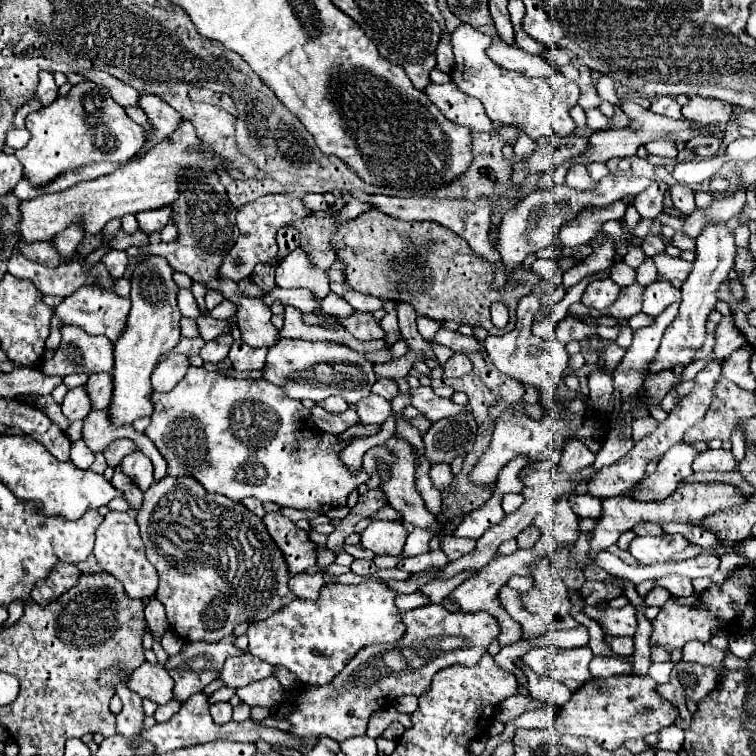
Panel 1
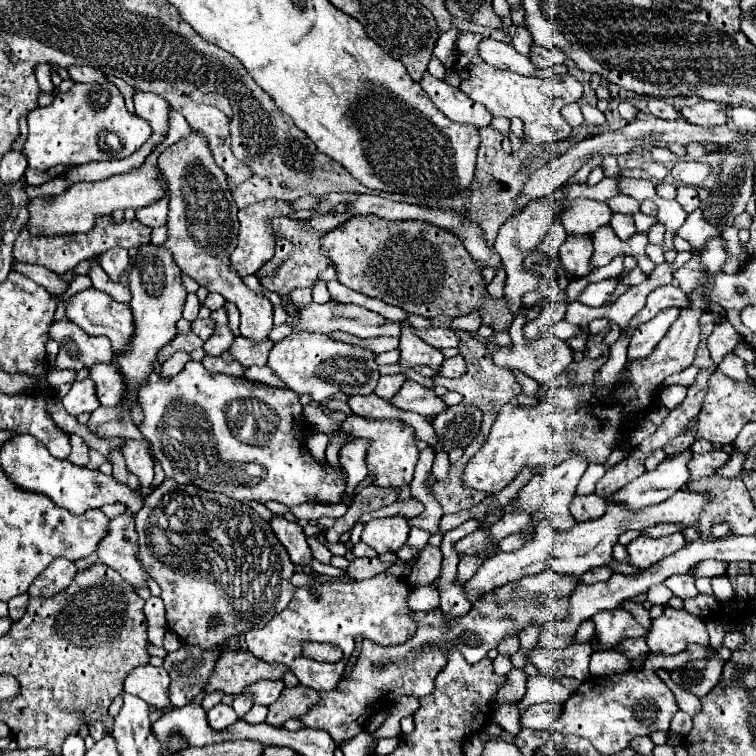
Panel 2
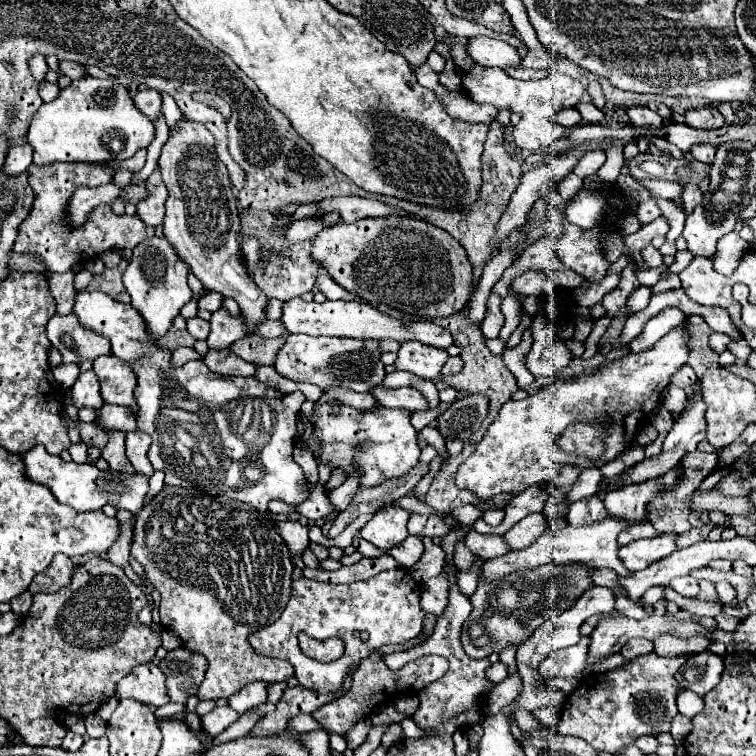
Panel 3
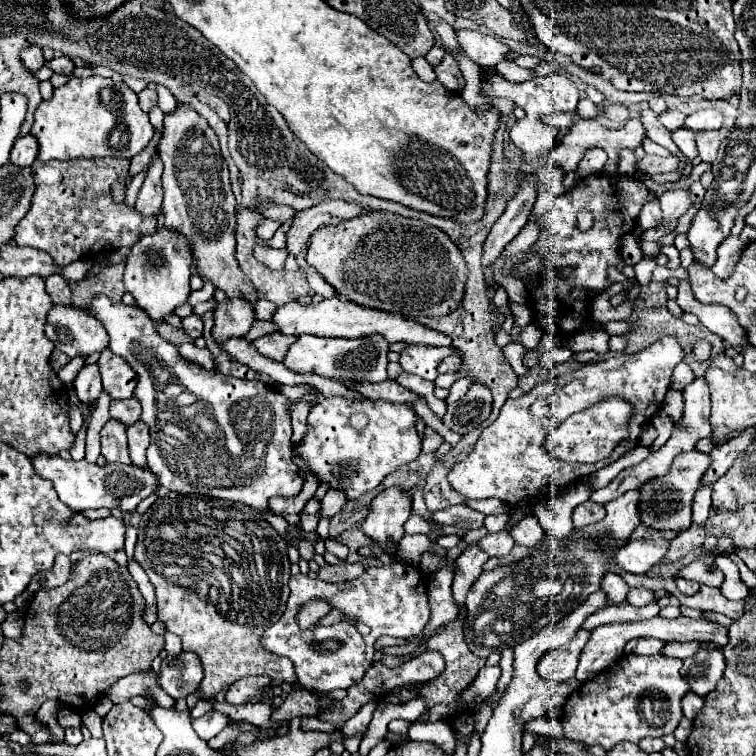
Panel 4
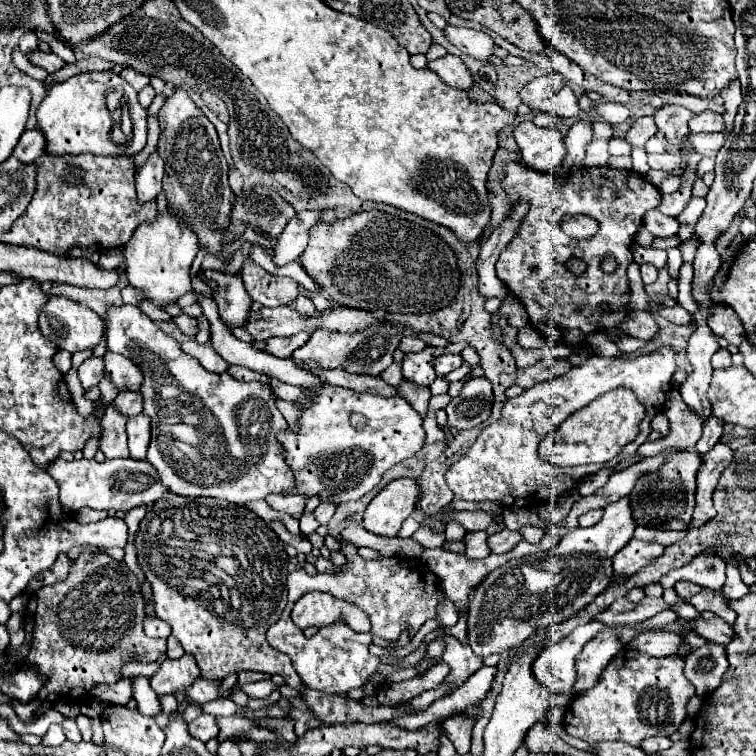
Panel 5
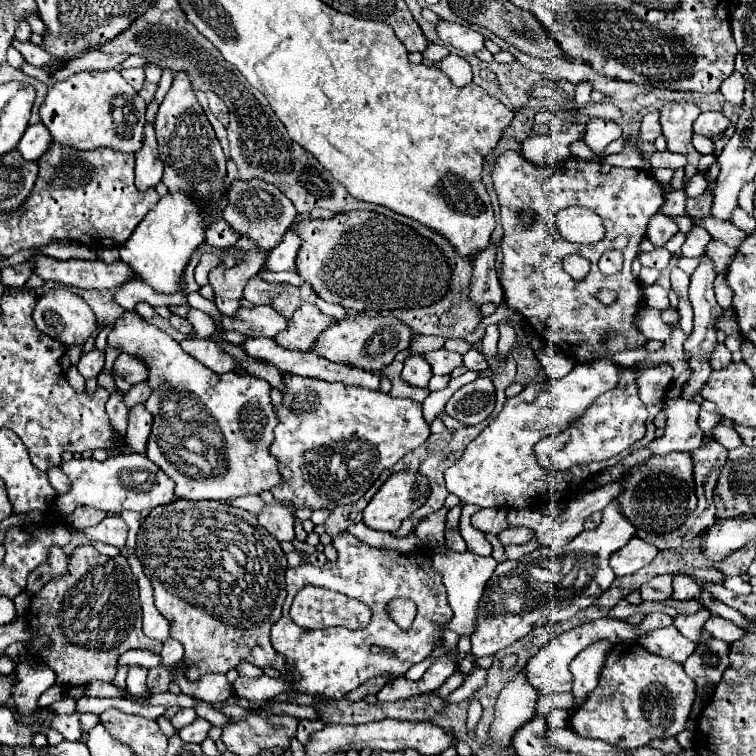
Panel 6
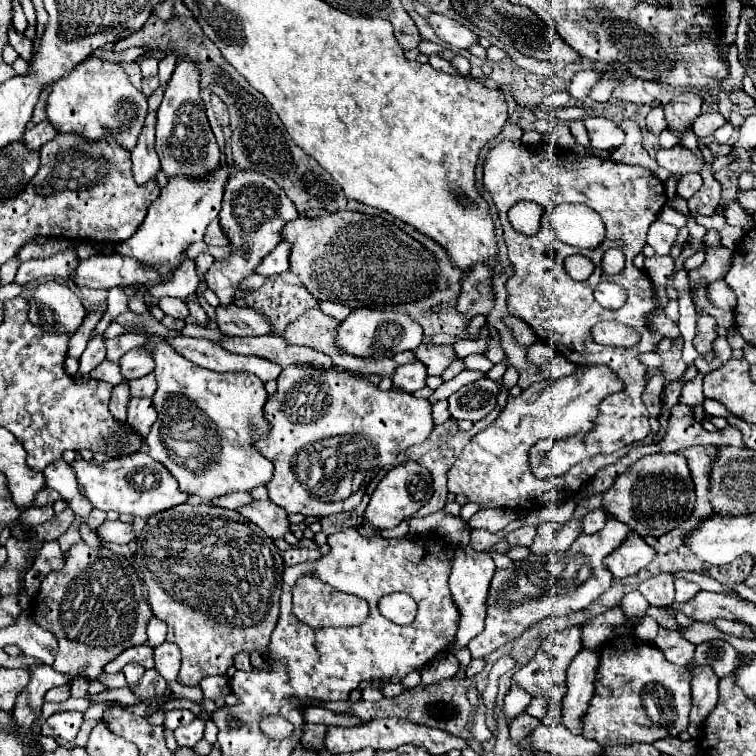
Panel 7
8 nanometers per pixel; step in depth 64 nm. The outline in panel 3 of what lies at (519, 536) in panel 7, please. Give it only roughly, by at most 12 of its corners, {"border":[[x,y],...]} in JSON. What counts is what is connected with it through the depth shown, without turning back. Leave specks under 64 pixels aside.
{"border":[[470,530],[466,548],[482,560],[508,552],[502,536]]}

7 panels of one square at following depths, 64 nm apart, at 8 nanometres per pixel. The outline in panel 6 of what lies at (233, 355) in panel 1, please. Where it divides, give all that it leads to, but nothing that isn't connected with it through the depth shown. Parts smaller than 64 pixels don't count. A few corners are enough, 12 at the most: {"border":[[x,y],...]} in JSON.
{"border":[[302,302],[288,332],[274,338],[286,350],[308,350],[332,318]]}

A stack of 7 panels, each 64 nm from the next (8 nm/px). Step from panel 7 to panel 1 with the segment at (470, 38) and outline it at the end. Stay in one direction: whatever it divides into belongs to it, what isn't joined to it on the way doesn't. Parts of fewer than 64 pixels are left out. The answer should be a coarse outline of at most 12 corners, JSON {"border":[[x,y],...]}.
{"border":[[504,42],[488,56],[524,76],[552,76],[558,66]]}

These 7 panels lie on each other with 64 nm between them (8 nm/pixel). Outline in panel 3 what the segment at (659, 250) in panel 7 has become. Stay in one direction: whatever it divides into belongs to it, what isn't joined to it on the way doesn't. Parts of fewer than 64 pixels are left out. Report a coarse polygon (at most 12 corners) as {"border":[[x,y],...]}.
{"border":[[656,202],[638,206],[640,224],[648,224],[660,216]]}

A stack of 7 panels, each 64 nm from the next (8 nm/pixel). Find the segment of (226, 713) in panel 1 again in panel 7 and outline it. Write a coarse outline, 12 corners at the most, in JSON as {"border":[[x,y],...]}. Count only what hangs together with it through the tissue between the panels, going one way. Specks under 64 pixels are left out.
{"border":[[204,720],[174,730],[178,746],[196,746],[204,738]]}

